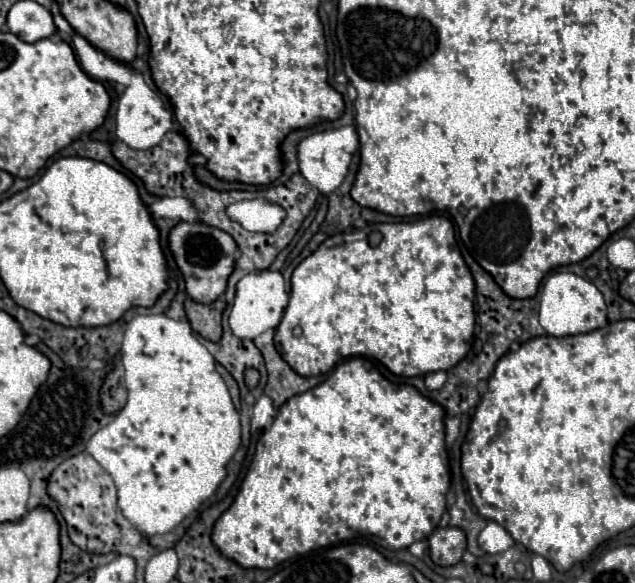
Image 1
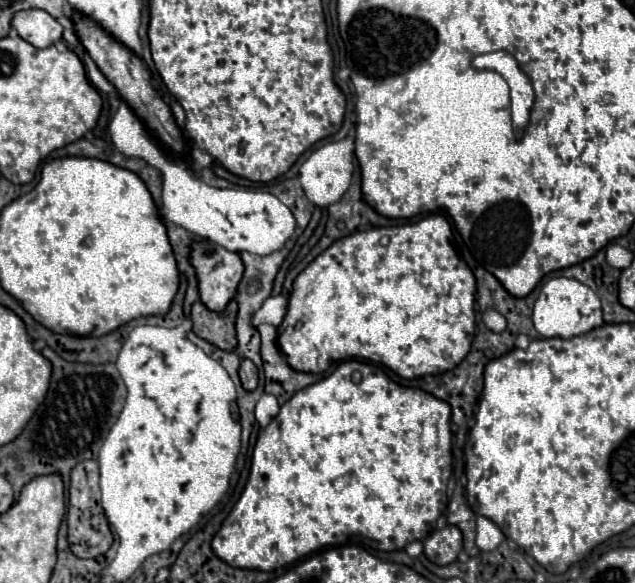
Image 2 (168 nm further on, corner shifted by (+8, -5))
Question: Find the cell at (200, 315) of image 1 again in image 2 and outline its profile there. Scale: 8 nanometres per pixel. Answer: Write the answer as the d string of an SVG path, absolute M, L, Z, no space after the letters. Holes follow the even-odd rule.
M197 301L191 309L191 321L193 321L193 331L195 335L207 339L215 347L223 351L231 351L237 347L237 337L235 337L235 315L237 309L227 307L221 313L215 313L207 309L201 301Z

